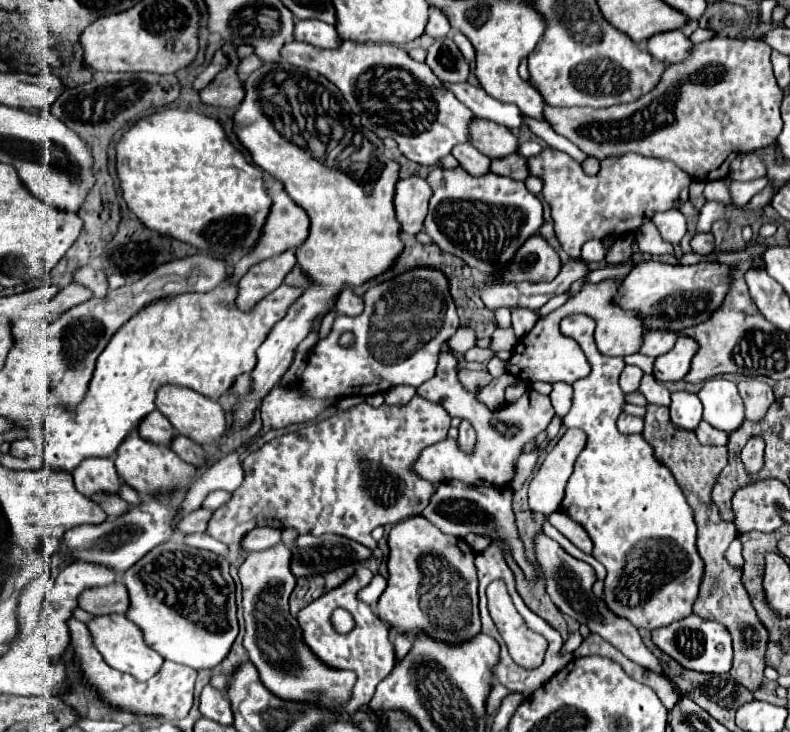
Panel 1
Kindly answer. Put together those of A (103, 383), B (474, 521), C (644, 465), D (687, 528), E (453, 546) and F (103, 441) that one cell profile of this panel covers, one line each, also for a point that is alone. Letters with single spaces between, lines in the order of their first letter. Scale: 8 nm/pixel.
A F
B
C D
E

